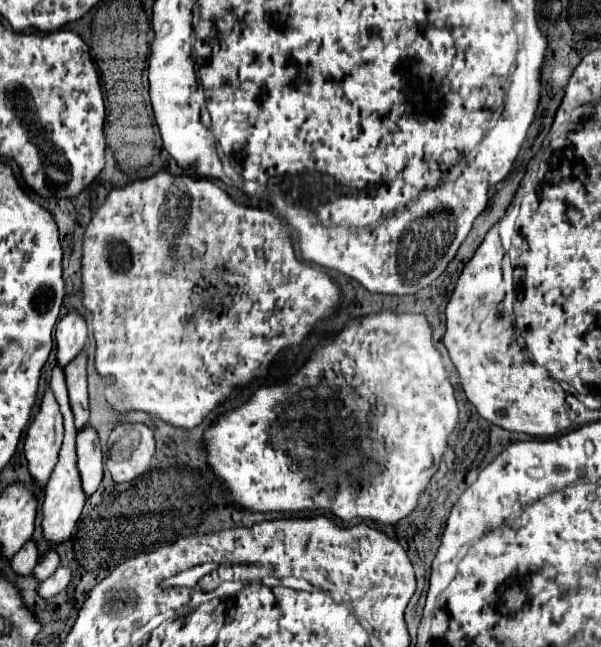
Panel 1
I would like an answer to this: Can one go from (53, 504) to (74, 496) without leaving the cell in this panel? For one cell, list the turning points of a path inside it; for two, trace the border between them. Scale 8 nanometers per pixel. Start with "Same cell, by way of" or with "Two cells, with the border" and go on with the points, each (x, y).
Same cell, by way of (63, 495)

